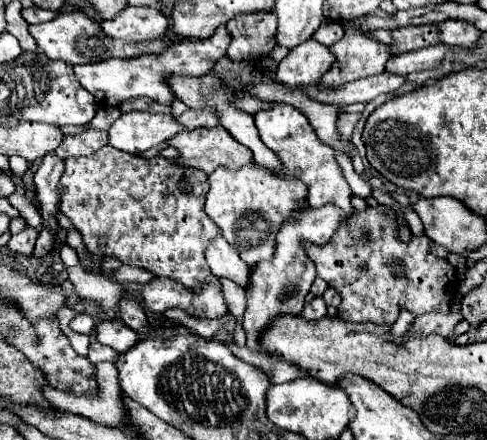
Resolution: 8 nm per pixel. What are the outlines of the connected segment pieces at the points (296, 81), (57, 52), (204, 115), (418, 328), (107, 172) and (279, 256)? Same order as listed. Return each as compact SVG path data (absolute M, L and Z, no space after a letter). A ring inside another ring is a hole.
M310 39L290 49L290 53L278 63L276 77L288 85L308 85L318 81L332 63L332 51L316 39Z
M62 11L48 23L30 25L30 35L36 39L38 49L48 59L60 59L68 65L86 65L110 59L110 37L100 29L96 21L86 17L82 11Z
M188 109L178 117L178 123L182 123L186 129L198 129L198 127L216 127L220 123L216 109Z
M458 311L450 313L424 313L418 315L414 325L410 327L408 333L436 333L440 337L450 337L454 327L462 321L462 315Z
M110 145L98 149L90 157L70 157L64 161L66 171L62 173L62 185L66 187L60 199L60 213L64 213L72 225L82 233L84 249L90 253L90 271L100 273L102 259L114 257L124 265L134 265L150 271L156 277L168 277L182 283L190 291L198 291L210 283L212 273L204 257L204 249L220 235L218 225L210 221L204 211L204 199L210 189L208 175L204 171L178 167L172 159L156 155L152 159L122 153Z
M324 205L318 209L304 207L298 211L292 211L290 219L278 231L274 259L260 261L252 269L252 275L250 275L250 287L246 289L246 311L244 311L244 319L242 319L242 327L248 337L246 345L250 349L260 349L258 335L262 329L266 329L270 319L274 319L280 313L300 315L300 311L304 307L304 297L308 295L308 291L316 279L316 269L314 269L314 263L308 259L302 243L304 241L308 241L308 243L330 241L330 237L336 233L340 223L346 219L348 217L334 205Z

